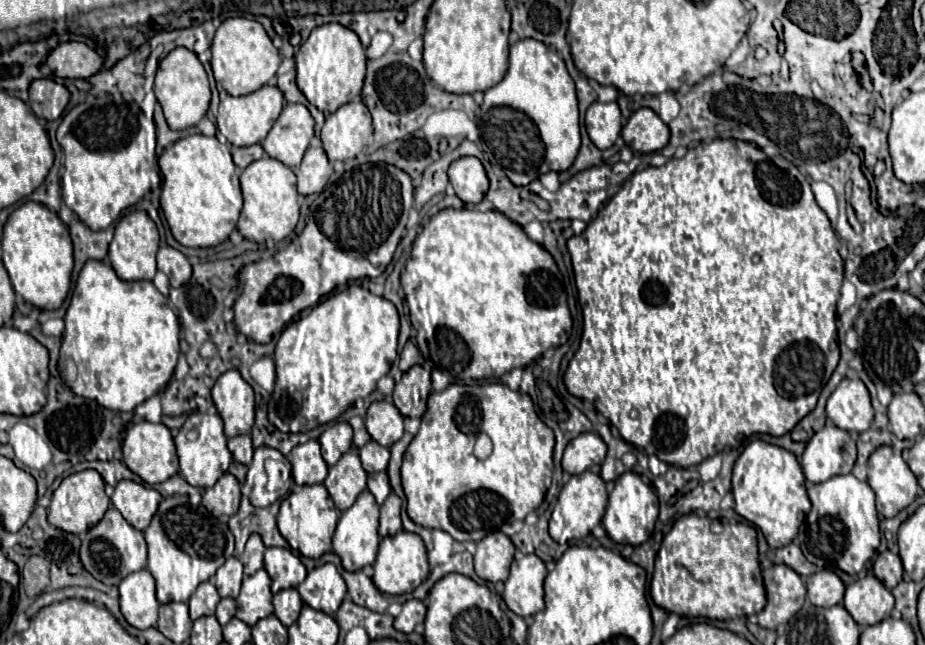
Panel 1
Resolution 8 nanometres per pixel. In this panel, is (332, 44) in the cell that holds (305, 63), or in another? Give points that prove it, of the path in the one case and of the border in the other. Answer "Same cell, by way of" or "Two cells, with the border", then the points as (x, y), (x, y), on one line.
Same cell, by way of (320, 55)

